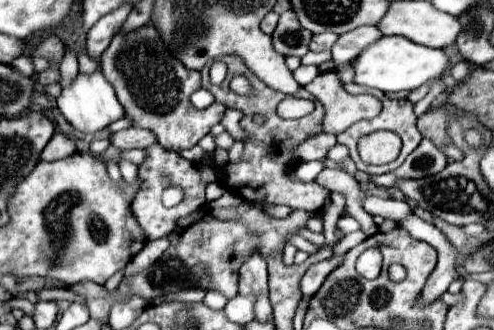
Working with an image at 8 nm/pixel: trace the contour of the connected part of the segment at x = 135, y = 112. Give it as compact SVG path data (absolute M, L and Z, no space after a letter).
M141 26L133 32L127 32L123 34L123 30L119 30L109 48L103 52L101 56L101 70L105 74L105 78L109 80L109 84L115 88L115 94L125 110L125 118L129 118L133 122L133 126L139 126L139 128L145 128L145 130L151 130L159 144L165 148L165 150L173 150L173 152L183 152L183 150L189 150L193 148L205 134L209 134L209 130L221 122L223 114L225 114L225 106L223 104L211 104L209 108L205 110L197 110L193 104L191 104L191 94L195 90L201 88L201 74L197 70L189 70L185 68L165 46L165 42L161 40L161 34L153 28L153 26Z

